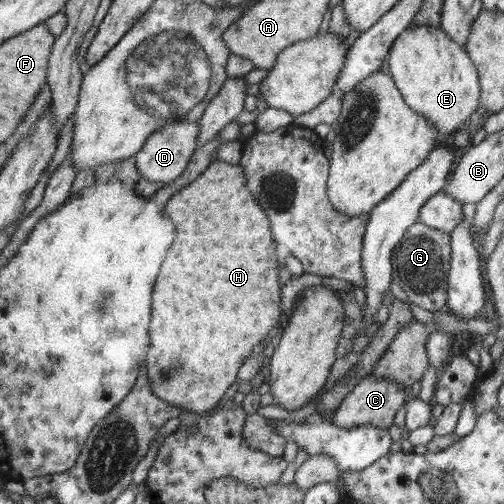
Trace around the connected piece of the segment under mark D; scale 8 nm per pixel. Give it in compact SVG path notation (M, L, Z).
M170 120L162 129L150 134L144 146L133 156L138 172L149 181L164 185L175 181L184 172L191 156L197 149L199 125L197 121Z

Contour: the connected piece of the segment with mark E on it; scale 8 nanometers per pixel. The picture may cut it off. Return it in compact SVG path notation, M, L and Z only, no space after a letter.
M414 25L406 28L392 43L386 58L385 70L391 75L405 103L412 110L425 116L429 125L436 129L437 135L440 134L444 138L468 123L470 115L481 106L479 77L472 59L466 49L454 42L441 27Z

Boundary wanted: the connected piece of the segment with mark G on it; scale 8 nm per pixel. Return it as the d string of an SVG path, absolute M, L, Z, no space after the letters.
M415 222L392 250L393 280L398 282L410 301L432 313L446 307L447 276L451 263L451 233Z

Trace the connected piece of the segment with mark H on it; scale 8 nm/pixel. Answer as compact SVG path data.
M213 160L203 171L202 174L193 180L188 186L185 186L170 198L170 202L166 204L166 218L172 220L174 228L176 228L176 240L172 244L172 248L168 250L166 260L162 262L156 286L154 286L154 302L152 302L152 314L154 314L154 322L150 326L150 350L148 350L148 360L146 360L146 368L148 368L148 378L150 378L150 386L154 390L154 394L169 402L170 404L179 406L182 410L191 411L192 413L208 413L208 410L217 406L223 398L224 393L232 383L236 380L238 369L248 356L255 354L257 348L254 348L258 342L263 343L280 327L284 321L280 308L280 286L278 286L278 258L274 252L274 244L272 244L272 231L270 221L261 210L258 201L252 196L247 189L247 178L240 165L234 166L229 162Z

